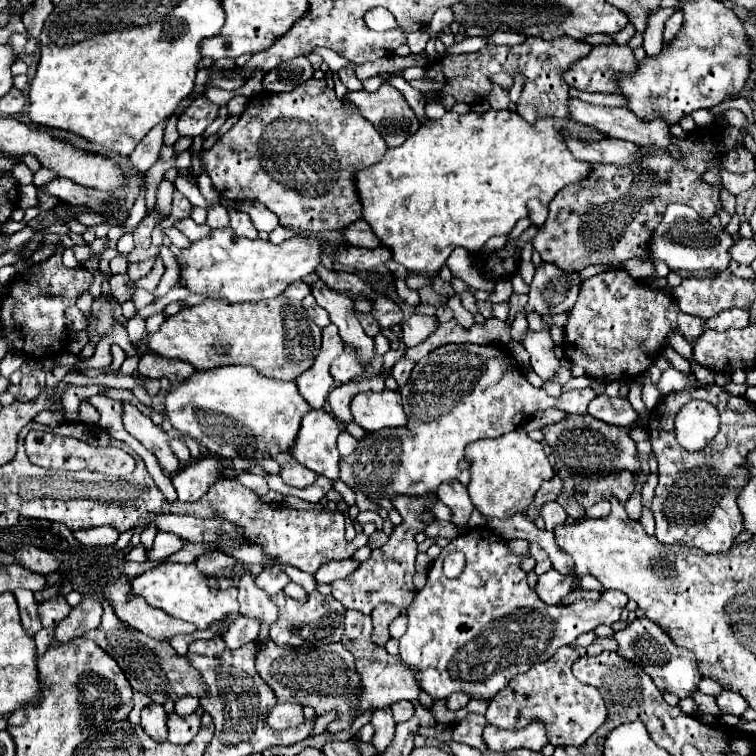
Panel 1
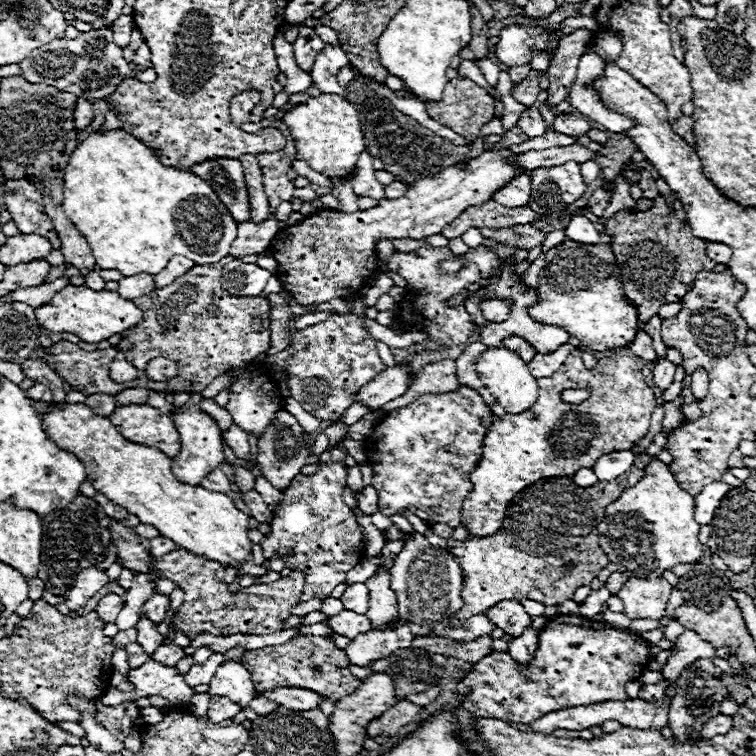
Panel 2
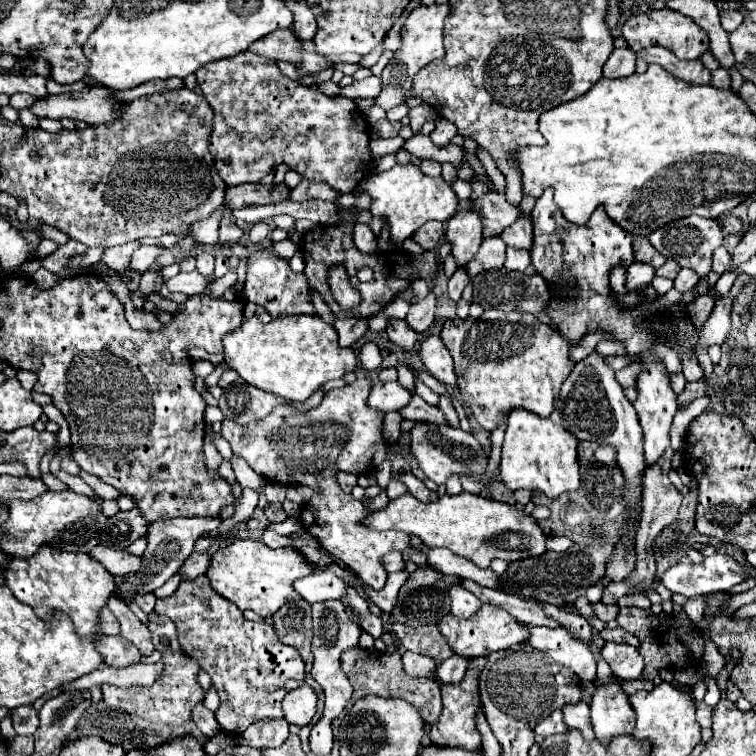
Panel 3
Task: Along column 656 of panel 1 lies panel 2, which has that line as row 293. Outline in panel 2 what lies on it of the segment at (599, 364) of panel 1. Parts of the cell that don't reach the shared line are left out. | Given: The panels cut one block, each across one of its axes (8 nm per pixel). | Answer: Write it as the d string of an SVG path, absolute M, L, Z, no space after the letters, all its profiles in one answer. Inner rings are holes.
M512 150L482 152L478 158L470 160L462 170L450 166L438 176L422 178L408 188L408 196L396 200L382 200L380 206L370 210L358 210L354 214L320 210L306 216L296 226L288 226L280 231L271 255L278 262L278 278L282 288L302 304L322 304L332 298L356 298L360 288L366 286L368 278L378 272L376 242L380 238L412 238L422 240L432 234L440 234L454 218L460 216L468 206L480 206L492 198L492 194L510 182L514 176L522 174L512 168L504 158L514 156ZM286 258L286 260L284 260Z

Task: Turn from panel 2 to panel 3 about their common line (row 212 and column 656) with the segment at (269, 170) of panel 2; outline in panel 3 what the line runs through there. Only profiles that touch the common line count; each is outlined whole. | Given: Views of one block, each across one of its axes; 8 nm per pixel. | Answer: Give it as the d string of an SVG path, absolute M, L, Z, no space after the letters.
M666 260L666 264L664 264L662 268L658 268L658 270L656 270L656 276L664 276L664 278L674 280L678 272L680 272L680 264L678 264L678 262L674 262L674 260Z

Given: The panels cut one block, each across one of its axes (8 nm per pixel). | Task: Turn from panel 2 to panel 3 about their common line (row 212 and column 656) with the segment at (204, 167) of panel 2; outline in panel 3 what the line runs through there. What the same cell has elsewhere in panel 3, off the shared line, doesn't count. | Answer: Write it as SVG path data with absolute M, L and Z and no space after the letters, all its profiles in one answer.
M688 216L688 218L674 220L674 222L666 224L664 228L658 228L656 232L652 232L648 236L648 240L662 256L676 260L680 266L694 270L702 278L712 270L712 252L718 246L722 246L724 234L722 234L722 228L718 226L716 220L700 218L700 216Z

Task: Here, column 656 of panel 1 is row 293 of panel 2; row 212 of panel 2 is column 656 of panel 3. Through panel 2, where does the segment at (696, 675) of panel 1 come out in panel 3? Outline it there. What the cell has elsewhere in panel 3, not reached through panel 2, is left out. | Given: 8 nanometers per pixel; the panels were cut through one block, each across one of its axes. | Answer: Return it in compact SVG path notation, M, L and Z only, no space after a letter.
M624 606L618 612L616 624L624 628L626 632L632 632L640 640L640 654L646 662L642 678L638 680L626 680L622 682L624 694L634 694L638 690L650 690L654 684L654 678L662 668L686 669L688 666L694 666L702 660L704 656L704 638L698 631L694 622L686 616L686 612L660 612L658 616L652 616L650 610L642 608L630 608Z

